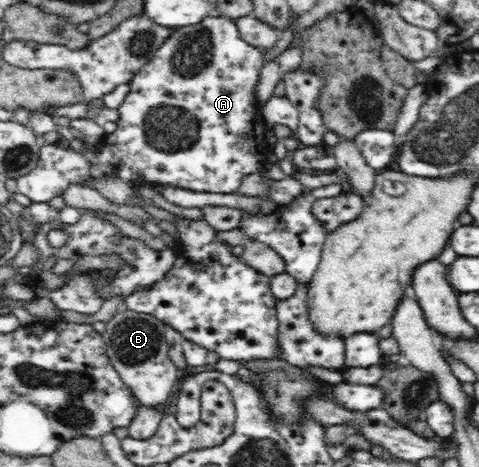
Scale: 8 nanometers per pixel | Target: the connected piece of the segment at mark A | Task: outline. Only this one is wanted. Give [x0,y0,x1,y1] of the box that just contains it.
[16,16,272,203]

